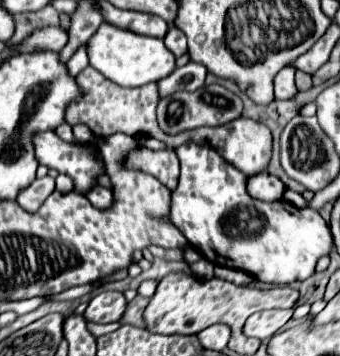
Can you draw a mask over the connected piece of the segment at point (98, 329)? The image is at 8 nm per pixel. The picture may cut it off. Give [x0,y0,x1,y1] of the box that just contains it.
[87,322,119,338]

